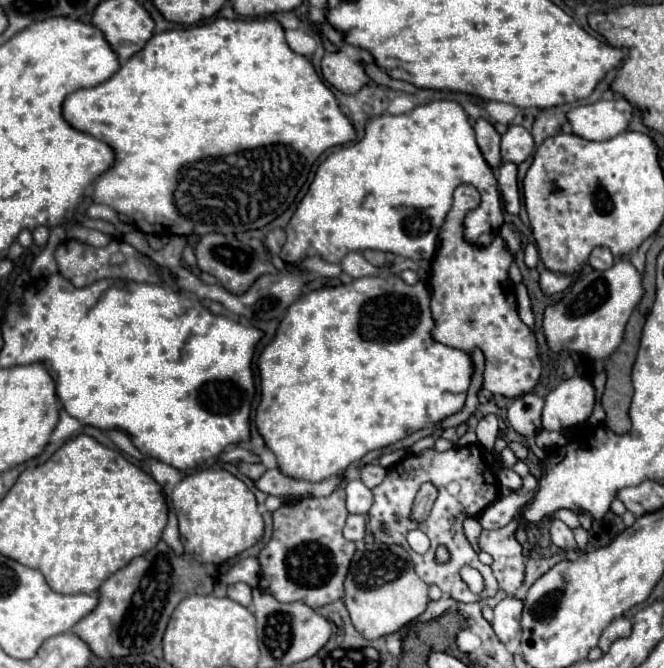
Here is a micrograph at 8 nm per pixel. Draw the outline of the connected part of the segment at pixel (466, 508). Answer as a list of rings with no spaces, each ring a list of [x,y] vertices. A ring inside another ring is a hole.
[[[477,445],[459,447],[459,449],[445,451],[445,453],[437,453],[435,449],[427,449],[421,455],[409,455],[403,461],[395,463],[387,469],[387,477],[383,479],[381,485],[377,485],[373,489],[373,495],[375,495],[375,503],[369,511],[369,527],[371,527],[373,535],[379,541],[383,541],[383,544],[405,547],[415,563],[417,575],[425,583],[439,585],[439,589],[443,593],[447,593],[453,599],[463,601],[463,603],[487,599],[485,591],[481,591],[481,595],[475,595],[459,575],[461,567],[465,567],[465,565],[475,567],[475,551],[471,549],[471,545],[463,533],[463,521],[467,517],[481,515],[481,511],[485,507],[489,507],[499,497],[497,479],[491,473],[491,469],[483,463],[481,449]],[[423,483],[433,483],[439,489],[439,495],[437,495],[437,501],[435,501],[429,517],[421,523],[415,523],[415,521],[411,521],[409,515],[411,515],[413,499]],[[411,529],[421,529],[431,539],[431,549],[425,555],[419,555],[413,549],[409,549],[405,535]],[[439,545],[447,547],[447,551],[449,551],[447,563],[437,563],[437,559],[435,559],[435,549]]]

